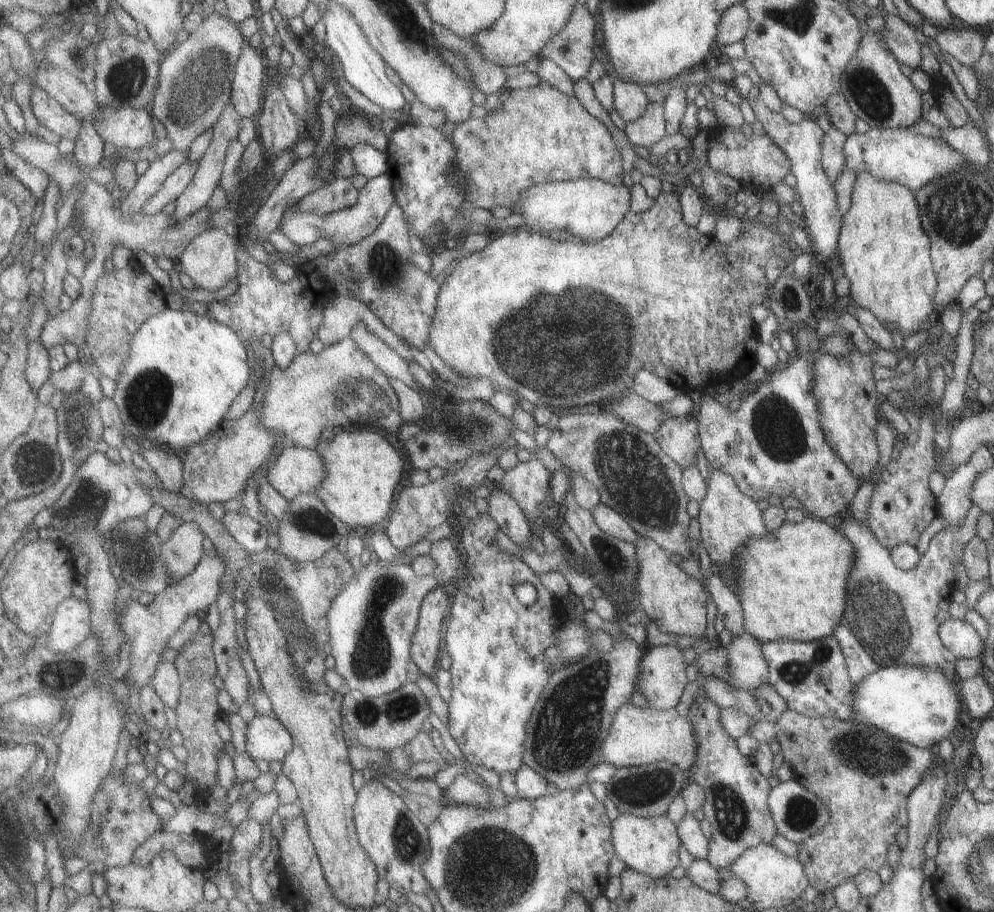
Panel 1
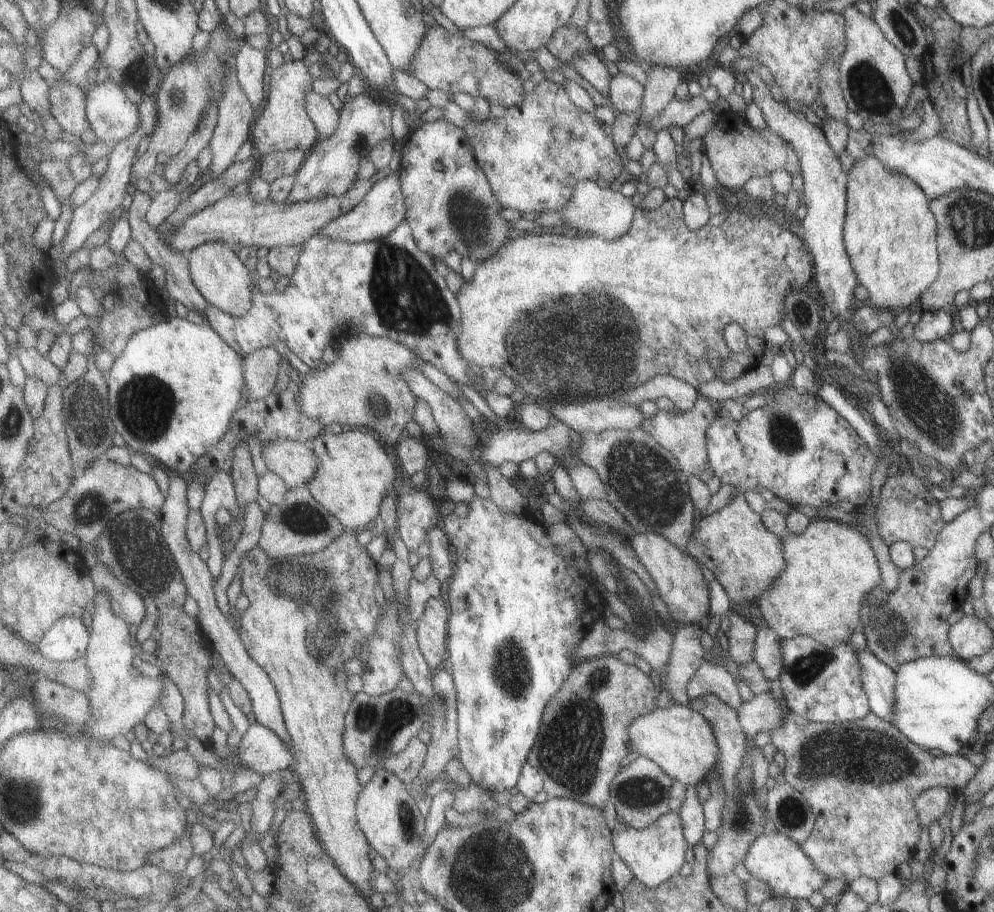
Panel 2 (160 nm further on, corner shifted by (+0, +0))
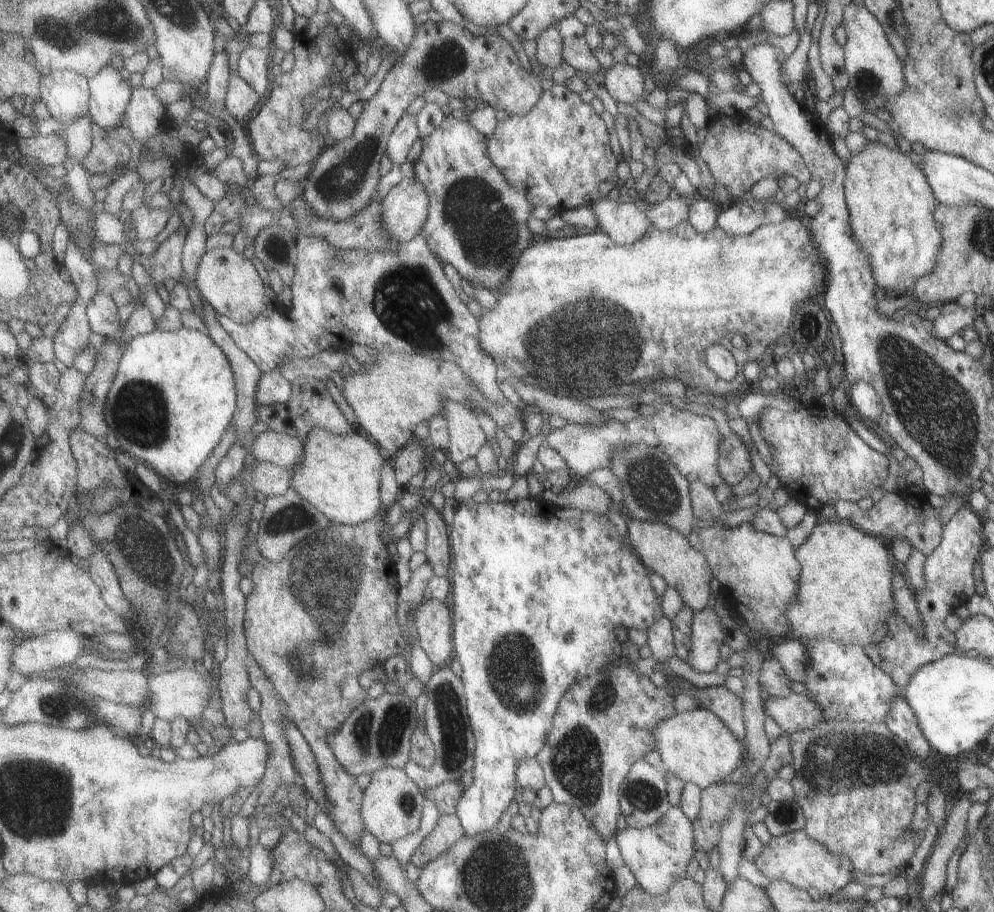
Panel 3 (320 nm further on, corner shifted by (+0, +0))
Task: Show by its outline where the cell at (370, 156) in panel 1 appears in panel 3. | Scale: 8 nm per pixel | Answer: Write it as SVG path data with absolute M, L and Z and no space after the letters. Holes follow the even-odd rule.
M405 113L390 136L386 150L395 165L403 164L407 160L417 140L419 140L419 128L415 124L415 115Z

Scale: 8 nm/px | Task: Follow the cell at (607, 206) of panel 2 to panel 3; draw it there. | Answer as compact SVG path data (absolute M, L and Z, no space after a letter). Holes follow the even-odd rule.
M601 197L591 204L591 208L598 220L596 230L606 232L620 245L635 243L653 226L646 214L632 202Z

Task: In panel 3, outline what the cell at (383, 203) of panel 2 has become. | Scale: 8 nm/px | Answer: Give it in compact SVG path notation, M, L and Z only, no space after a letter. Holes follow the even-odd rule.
M404 178L382 199L381 222L395 242L404 243L421 234L429 216L430 196L423 183Z

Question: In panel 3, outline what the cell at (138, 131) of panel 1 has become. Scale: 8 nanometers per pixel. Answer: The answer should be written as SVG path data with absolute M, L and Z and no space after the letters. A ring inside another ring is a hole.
M113 64L107 65L98 75L89 79L89 114L100 127L110 129L124 122L132 88Z

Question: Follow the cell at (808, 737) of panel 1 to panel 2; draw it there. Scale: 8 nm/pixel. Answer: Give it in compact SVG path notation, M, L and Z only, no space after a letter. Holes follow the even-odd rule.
M787 712L781 726L771 728L767 734L769 743L785 757L782 773L784 782L793 786L807 800L815 816L811 833L799 845L801 852L809 858L815 872L823 874L827 880L843 878L846 884L858 877L877 881L894 873L900 864L907 863L913 856L921 829L913 810L915 796L931 787L962 791L977 772L977 767L963 756L937 756L936 753L919 748L895 730L891 723L871 712L847 723L807 721Z

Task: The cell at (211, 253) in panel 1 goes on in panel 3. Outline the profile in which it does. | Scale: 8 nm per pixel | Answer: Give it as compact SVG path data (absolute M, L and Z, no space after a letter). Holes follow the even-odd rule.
M219 247L207 250L198 268L196 283L205 302L211 304L218 314L225 315L236 323L250 323L267 311L265 304L267 286L263 278L259 276L251 259L232 248Z

